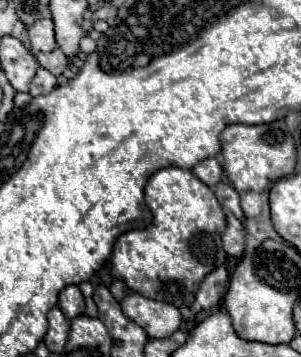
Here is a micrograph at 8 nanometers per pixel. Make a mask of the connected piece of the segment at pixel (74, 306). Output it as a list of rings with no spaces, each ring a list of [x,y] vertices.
[[[68,286],[60,292],[60,300],[58,300],[58,308],[64,312],[64,316],[68,316],[70,320],[84,314],[84,296],[78,290],[78,286]]]

